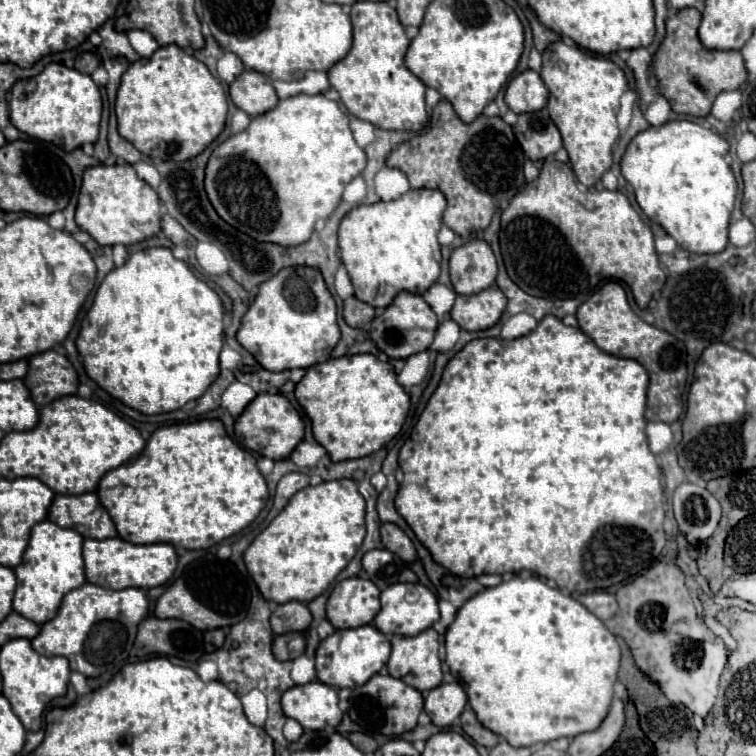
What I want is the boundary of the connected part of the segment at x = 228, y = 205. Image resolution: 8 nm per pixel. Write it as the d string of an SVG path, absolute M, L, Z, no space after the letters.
M297 94L297 96L291 96L291 98L287 98L287 100L281 100L273 110L269 110L269 112L261 114L261 116L251 118L251 124L249 124L247 130L231 136L231 138L227 138L225 142L221 142L221 144L213 150L213 154L211 154L209 162L207 162L207 168L205 168L205 192L207 192L207 198L209 198L209 202L213 204L215 212L217 212L229 226L237 228L239 232L243 232L243 234L247 234L247 236L251 236L251 238L255 238L255 240L259 240L259 242L273 242L273 244L279 244L279 246L299 246L299 244L303 244L305 240L309 240L309 236L311 236L317 220L325 220L325 218L337 208L337 204L341 202L341 194L343 194L345 186L347 186L355 176L359 176L359 174L363 172L365 164L367 164L367 156L365 156L365 152L355 144L353 134L351 134L351 130L349 130L349 116L339 108L339 104L333 102L333 100L327 100L323 94L315 94L315 96Z

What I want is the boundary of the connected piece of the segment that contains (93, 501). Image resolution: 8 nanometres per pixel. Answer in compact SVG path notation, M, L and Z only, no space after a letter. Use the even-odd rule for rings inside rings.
M95 492L79 494L79 496L57 494L49 508L47 518L59 524L61 528L65 528L65 522L71 522L71 528L77 530L83 538L105 540L105 538L117 536L117 530L107 510L99 504L99 498Z

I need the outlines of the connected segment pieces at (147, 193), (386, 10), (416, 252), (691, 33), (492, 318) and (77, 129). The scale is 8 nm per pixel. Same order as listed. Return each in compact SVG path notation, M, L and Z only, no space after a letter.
M97 164L83 172L75 222L81 230L89 232L95 238L95 242L101 246L113 246L113 244L129 246L147 240L161 230L159 198L157 192L147 182L137 178L131 164L125 166Z
M355 2L351 6L353 46L345 58L329 68L329 82L339 92L341 102L359 120L383 130L421 130L427 124L425 84L409 72L403 56L409 38L397 12L387 2Z
M409 190L399 200L361 204L339 224L341 262L353 282L355 296L373 308L385 308L399 292L423 294L441 271L443 244L437 242L445 196L439 190Z
M683 8L673 18L667 18L667 34L653 56L653 74L657 78L659 94L667 98L673 112L695 118L711 112L711 104L719 92L737 90L747 80L741 52L707 50L697 38L699 22L701 14L695 8Z
M495 286L473 294L473 296L457 296L451 318L463 330L487 330L491 328L503 314L507 306L507 298Z
M47 64L41 74L15 82L11 88L9 118L27 136L53 142L65 152L73 152L85 142L95 142L99 136L101 94L89 74L81 74L63 64Z

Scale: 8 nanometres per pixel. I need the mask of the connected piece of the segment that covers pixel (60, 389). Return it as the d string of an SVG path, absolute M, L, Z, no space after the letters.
M55 350L29 358L29 372L23 382L37 406L51 404L51 400L57 400L59 396L75 394L79 386L75 368L63 354Z

